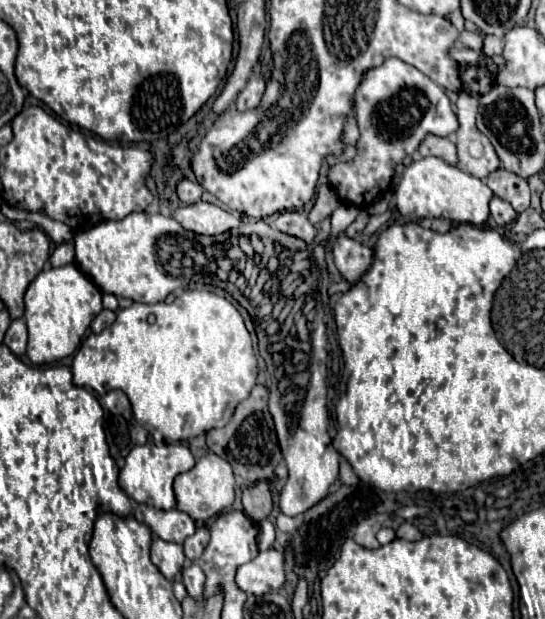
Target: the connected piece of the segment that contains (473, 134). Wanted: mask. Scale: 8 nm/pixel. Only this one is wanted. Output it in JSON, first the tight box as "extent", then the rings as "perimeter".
{"extent":[457,92,499,180],"perimeter":[[[459,92],[457,100],[457,154],[459,164],[457,168],[485,180],[493,170],[499,168],[499,158],[491,146],[491,142],[477,130],[475,114],[477,114],[477,94]]]}

